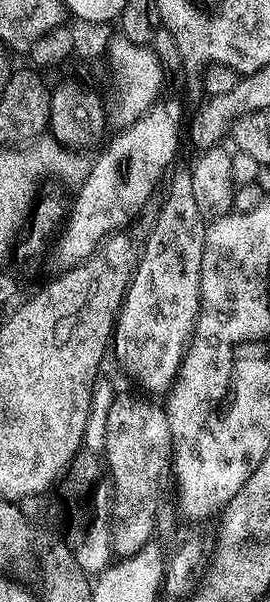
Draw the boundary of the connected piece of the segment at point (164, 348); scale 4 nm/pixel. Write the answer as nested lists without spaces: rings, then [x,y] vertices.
[[[186,167],[178,168],[174,169],[175,177],[174,172],[170,177],[172,180],[167,188],[167,197],[164,198],[163,205],[151,224],[151,233],[143,244],[144,252],[140,253],[136,263],[113,333],[113,354],[115,352],[128,376],[140,385],[137,386],[142,391],[149,394],[163,394],[170,388],[179,372],[180,362],[194,331],[195,319],[199,315],[201,254],[204,252],[207,224],[193,202],[193,178],[190,171]]]

